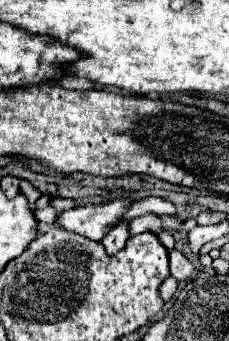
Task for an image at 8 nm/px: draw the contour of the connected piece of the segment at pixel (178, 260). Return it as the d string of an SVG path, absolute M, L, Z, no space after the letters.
M170 250L168 252L170 256L170 272L176 280L188 280L188 278L194 278L198 276L198 272L212 272L212 268L202 268L202 270L196 270L194 264L180 252L180 250Z

